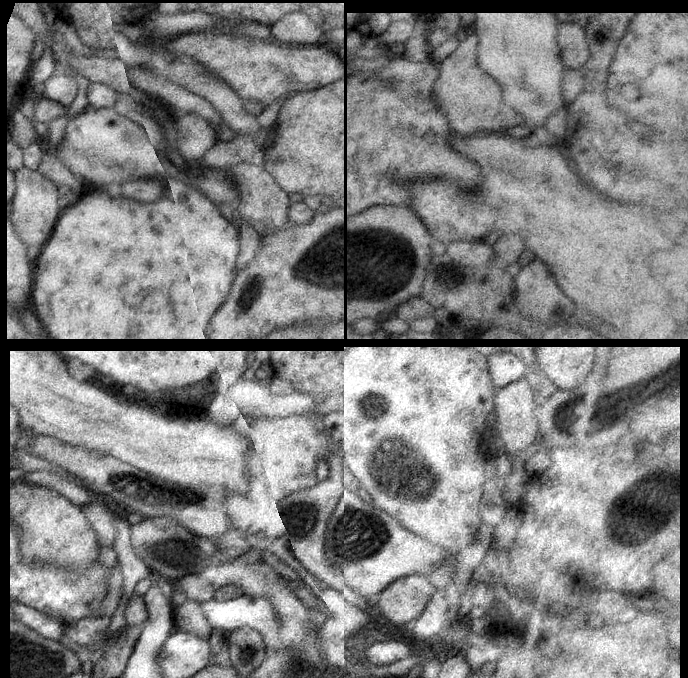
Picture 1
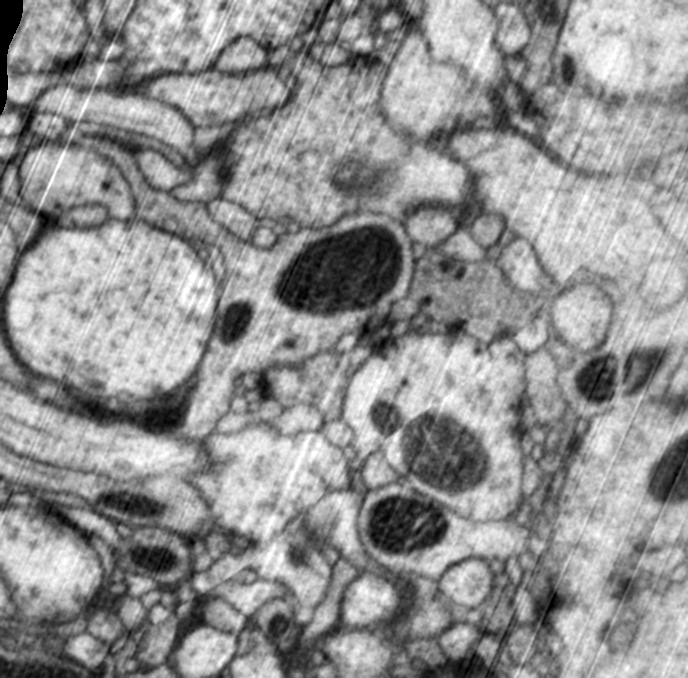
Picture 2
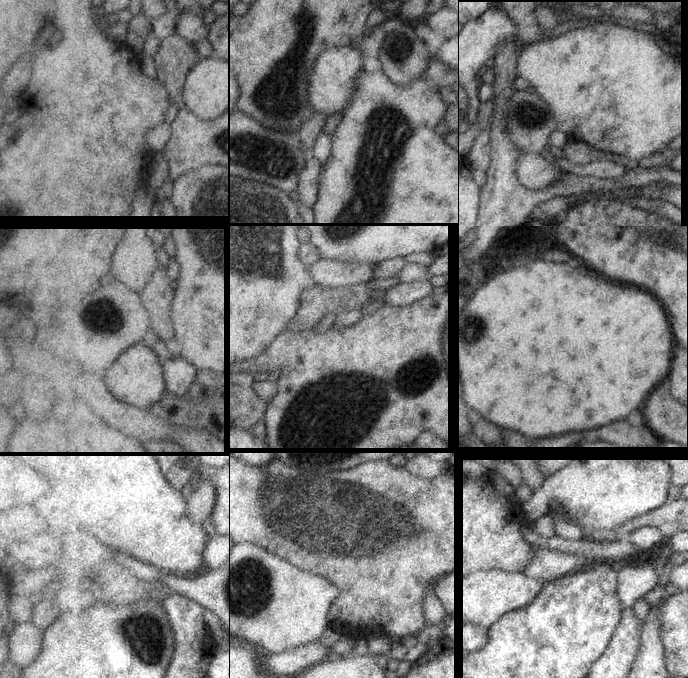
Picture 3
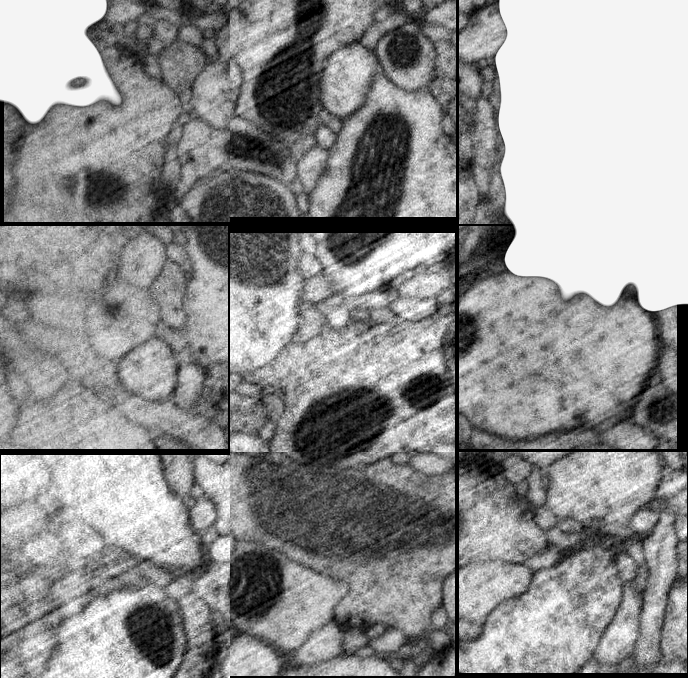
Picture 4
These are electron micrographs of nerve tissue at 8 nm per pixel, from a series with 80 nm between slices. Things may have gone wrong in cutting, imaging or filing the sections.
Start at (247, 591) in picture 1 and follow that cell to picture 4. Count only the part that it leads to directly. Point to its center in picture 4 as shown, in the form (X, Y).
(395, 184)

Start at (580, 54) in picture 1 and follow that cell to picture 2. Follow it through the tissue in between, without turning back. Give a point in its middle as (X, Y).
(510, 35)

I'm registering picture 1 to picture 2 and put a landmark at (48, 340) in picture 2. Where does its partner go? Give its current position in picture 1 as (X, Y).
(75, 308)

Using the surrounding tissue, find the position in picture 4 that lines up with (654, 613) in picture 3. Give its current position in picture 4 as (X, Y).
(650, 600)

